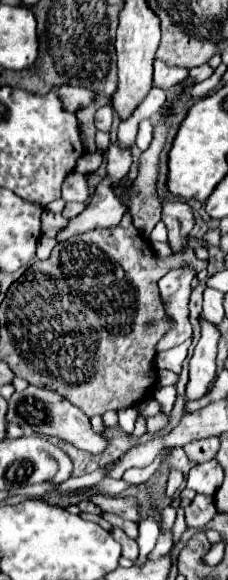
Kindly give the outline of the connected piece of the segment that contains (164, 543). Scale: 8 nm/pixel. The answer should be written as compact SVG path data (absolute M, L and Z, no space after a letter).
M170 532L160 534L156 546L148 555L148 558L151 560L156 560L156 558L162 557L164 554L167 554L172 549L171 543L171 536Z

